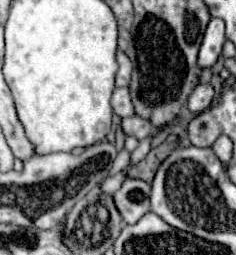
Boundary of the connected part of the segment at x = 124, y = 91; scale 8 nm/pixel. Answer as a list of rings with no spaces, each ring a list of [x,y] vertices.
[[[116,88],[116,90],[114,90],[112,110],[114,110],[114,114],[118,114],[120,118],[134,116],[134,106],[132,106],[132,102],[130,102],[128,88]]]

